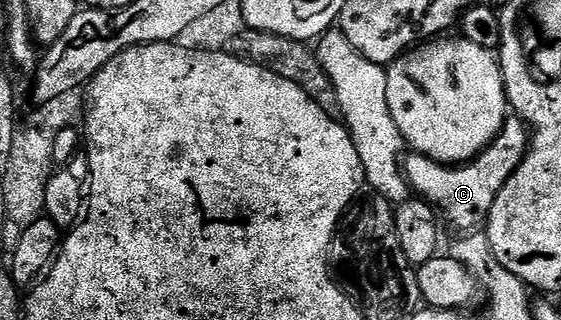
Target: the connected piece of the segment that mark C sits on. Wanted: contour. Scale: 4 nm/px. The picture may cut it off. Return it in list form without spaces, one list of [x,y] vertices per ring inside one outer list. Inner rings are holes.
[[[510,114],[494,141],[473,160],[451,166],[440,164],[427,156],[410,154],[404,160],[404,175],[411,189],[427,204],[437,209],[445,223],[447,220],[452,227],[459,228],[459,233],[466,234],[477,229],[474,228],[477,224],[478,227],[485,225],[490,219],[490,207],[496,194],[500,194],[504,182],[508,182],[508,178],[512,178],[512,174],[521,166],[527,151],[527,125]]]

